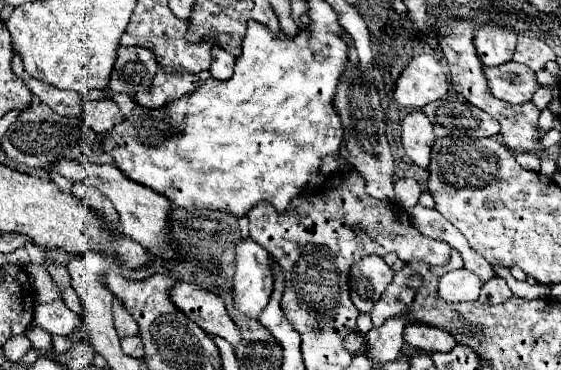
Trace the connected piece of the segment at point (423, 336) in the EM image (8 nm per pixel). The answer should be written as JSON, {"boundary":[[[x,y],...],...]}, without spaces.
{"boundary":[[[413,322],[405,328],[405,342],[429,354],[449,352],[457,344],[453,342],[451,334],[445,334],[445,330],[435,328],[435,326],[425,326],[421,322]]]}

